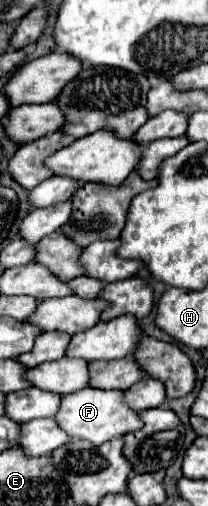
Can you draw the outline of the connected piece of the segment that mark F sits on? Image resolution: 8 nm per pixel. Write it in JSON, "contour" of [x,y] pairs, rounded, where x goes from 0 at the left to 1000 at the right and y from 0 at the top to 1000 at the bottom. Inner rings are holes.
{"contour":[[[438,765],[293,785],[264,836],[284,836],[284,848],[322,852],[341,868],[409,868],[457,879],[486,879],[505,872],[534,872],[553,864],[582,864],[620,852],[659,852],[668,844],[688,844],[668,820],[591,796],[591,773],[505,773]]]}

